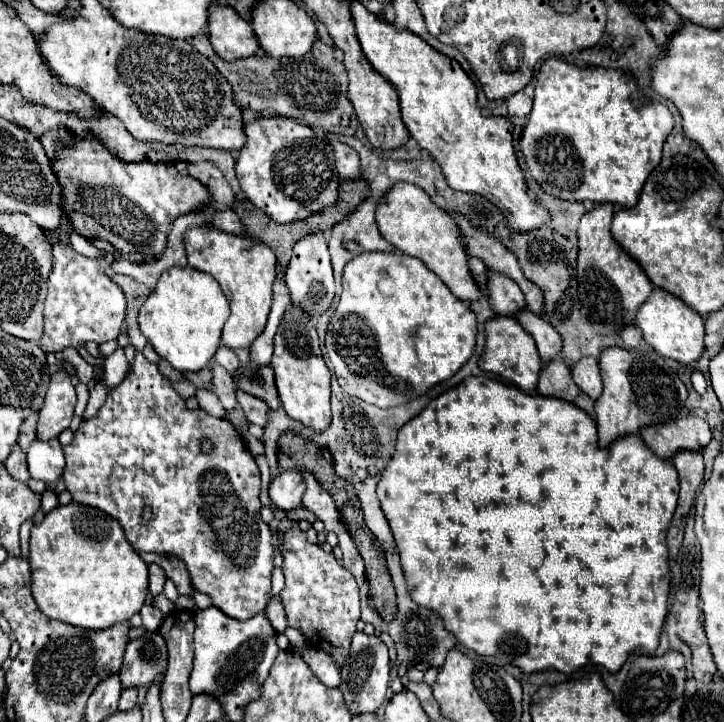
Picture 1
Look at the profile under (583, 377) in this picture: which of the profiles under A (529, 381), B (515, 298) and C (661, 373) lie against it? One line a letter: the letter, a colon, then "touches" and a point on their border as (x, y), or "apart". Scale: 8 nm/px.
A: apart
B: apart
C: touches (600, 378)

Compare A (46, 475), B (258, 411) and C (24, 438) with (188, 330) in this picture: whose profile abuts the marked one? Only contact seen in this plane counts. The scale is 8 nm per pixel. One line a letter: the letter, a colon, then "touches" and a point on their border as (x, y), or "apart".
A: apart
B: apart
C: apart

